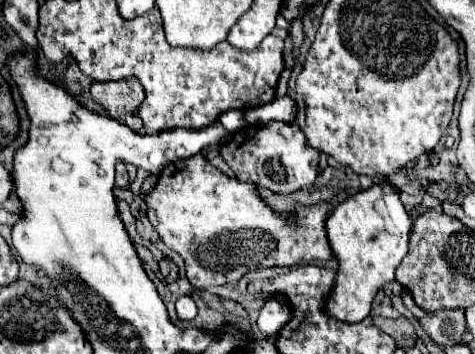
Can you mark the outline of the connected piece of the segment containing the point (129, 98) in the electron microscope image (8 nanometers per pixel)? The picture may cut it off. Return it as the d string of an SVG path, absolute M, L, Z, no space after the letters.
M136 78L104 82L104 84L94 82L90 94L114 120L122 122L134 132L142 130L138 108L144 102L144 90Z

